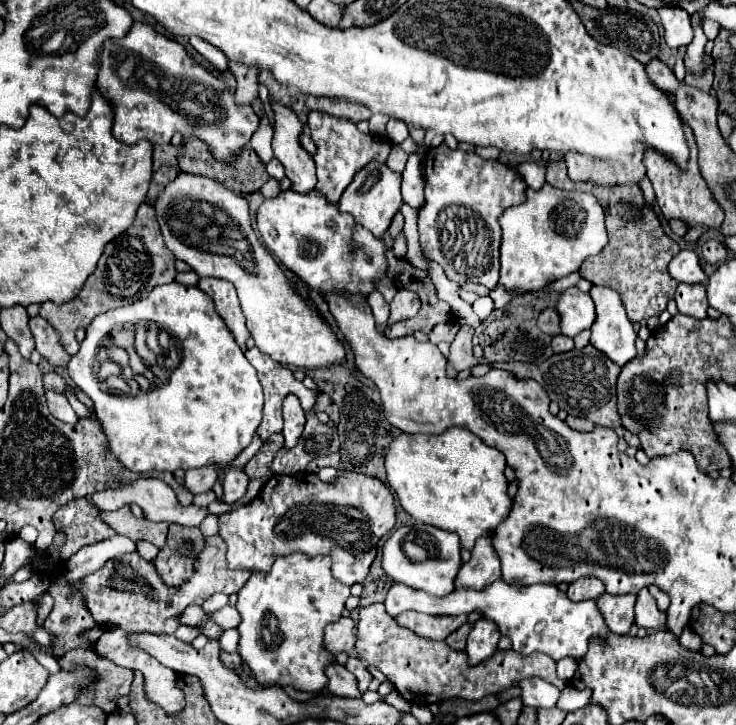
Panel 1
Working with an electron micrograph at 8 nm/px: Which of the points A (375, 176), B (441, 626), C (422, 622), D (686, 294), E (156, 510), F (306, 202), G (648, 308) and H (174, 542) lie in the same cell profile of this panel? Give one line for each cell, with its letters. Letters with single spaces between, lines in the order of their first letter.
A
B C
D
E
F
G
H

